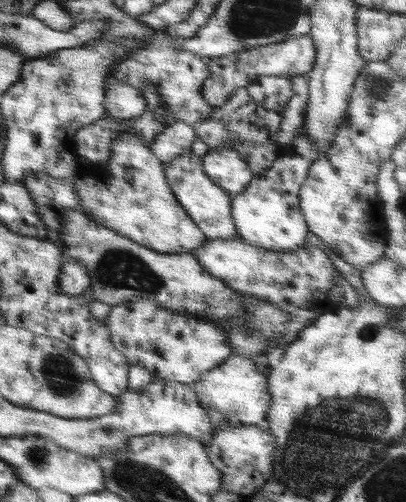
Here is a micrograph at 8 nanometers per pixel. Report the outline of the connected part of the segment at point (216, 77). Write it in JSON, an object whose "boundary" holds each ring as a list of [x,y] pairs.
{"boundary":[[[303,34],[281,43],[258,46],[250,50],[238,50],[238,52],[226,54],[226,56],[208,57],[206,64],[210,69],[210,76],[202,84],[202,97],[210,105],[219,107],[224,105],[232,94],[236,94],[236,89],[244,91],[250,80],[256,77],[286,75],[292,78],[302,75],[304,72],[309,73],[314,62],[316,62],[316,47],[309,34]]]}

